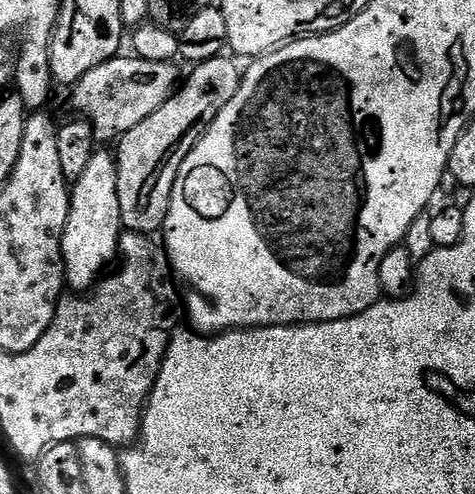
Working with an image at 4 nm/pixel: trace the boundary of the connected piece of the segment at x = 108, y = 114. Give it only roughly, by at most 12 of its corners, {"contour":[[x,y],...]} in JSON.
{"contour":[[116,57],[74,84],[96,140],[118,140],[157,113],[174,62]]}

